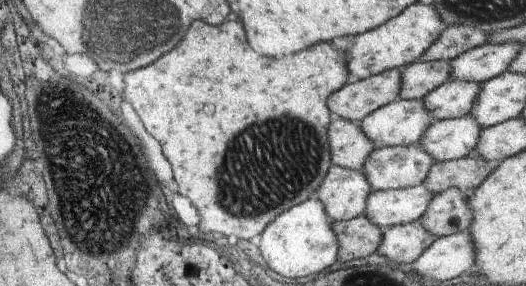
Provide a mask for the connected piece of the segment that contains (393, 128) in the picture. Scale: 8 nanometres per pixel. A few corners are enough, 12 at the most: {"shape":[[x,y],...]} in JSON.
{"shape":[[398,99],[359,122],[374,148],[417,145],[434,116]]}

